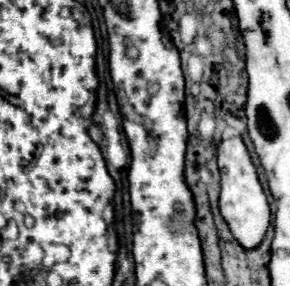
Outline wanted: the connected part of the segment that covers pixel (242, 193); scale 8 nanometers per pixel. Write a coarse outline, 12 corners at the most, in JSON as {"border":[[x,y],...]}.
{"border":[[242,137],[218,143],[220,213],[244,249],[270,207]]}

